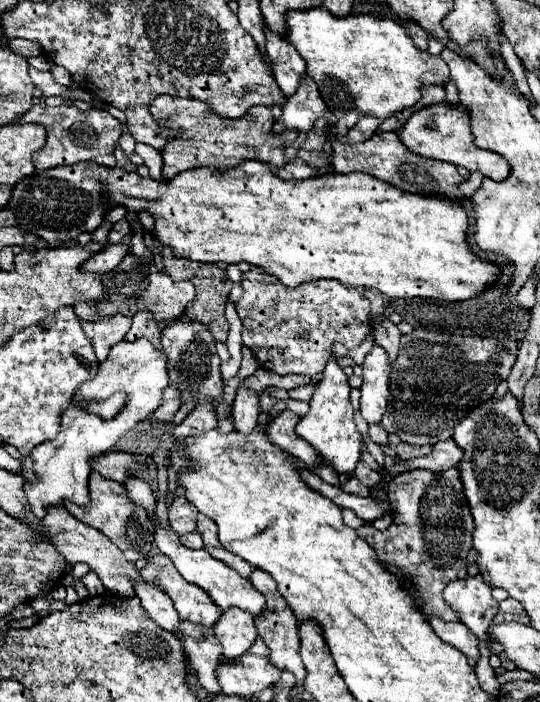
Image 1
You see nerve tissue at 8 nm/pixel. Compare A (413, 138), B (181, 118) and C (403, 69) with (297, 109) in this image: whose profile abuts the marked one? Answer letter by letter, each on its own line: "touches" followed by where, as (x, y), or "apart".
A: apart
B: touches (274, 132)
C: touches (318, 91)

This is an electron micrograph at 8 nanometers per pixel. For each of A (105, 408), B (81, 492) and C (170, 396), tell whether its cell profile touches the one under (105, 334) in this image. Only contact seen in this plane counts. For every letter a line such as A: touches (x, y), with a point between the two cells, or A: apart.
A: apart
B: touches (110, 350)
C: apart

